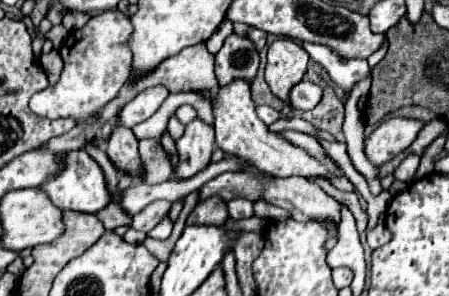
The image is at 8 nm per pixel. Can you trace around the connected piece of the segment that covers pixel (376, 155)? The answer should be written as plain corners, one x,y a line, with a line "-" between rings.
391,117
383,119
379,127
365,139
365,155
373,165
383,165
401,151
405,151
423,129
423,121

